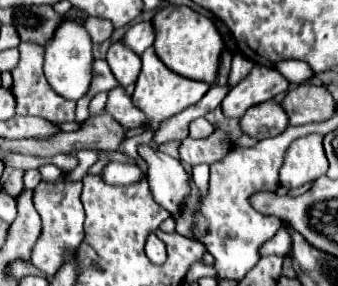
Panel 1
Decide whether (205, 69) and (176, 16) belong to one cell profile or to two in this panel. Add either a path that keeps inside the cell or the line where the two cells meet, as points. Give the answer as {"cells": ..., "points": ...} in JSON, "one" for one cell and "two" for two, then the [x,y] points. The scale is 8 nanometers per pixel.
{"cells":"one","points":[[187,47]]}

